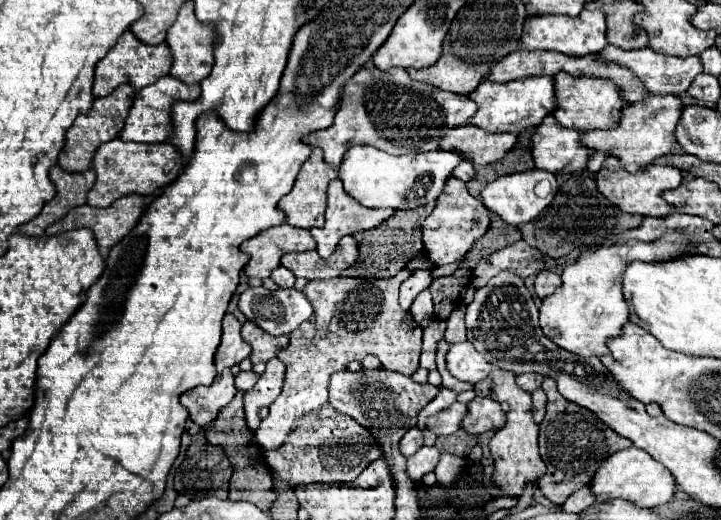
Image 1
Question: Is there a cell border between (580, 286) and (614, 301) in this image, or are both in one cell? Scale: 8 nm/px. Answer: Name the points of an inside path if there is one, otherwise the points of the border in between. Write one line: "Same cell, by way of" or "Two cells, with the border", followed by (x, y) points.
Same cell, by way of (598, 293)

